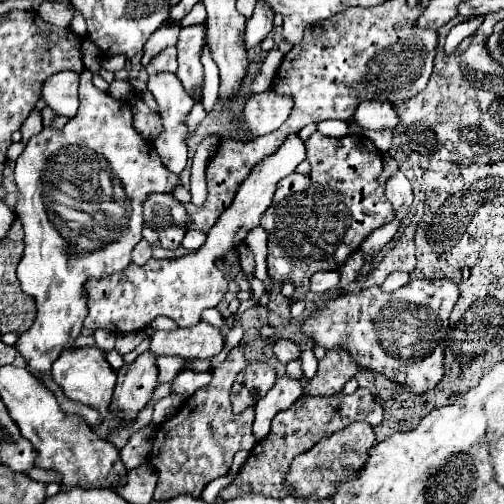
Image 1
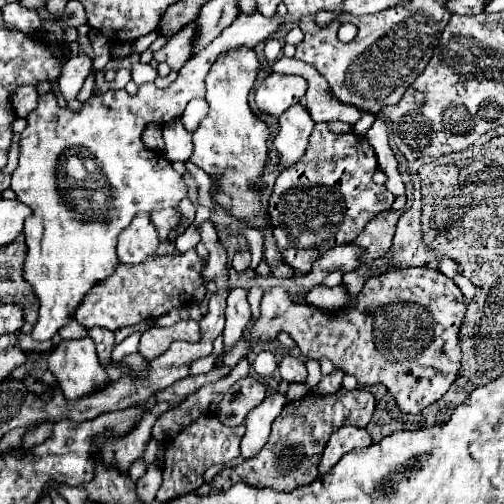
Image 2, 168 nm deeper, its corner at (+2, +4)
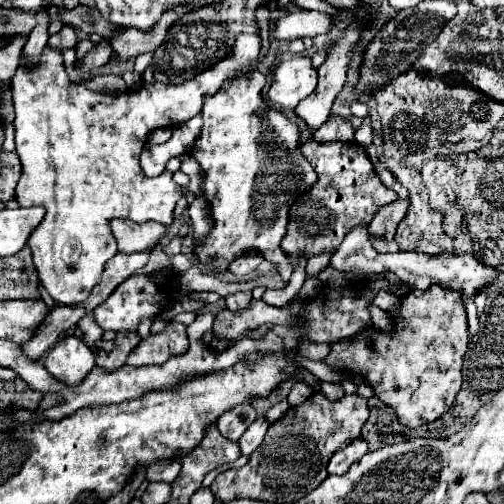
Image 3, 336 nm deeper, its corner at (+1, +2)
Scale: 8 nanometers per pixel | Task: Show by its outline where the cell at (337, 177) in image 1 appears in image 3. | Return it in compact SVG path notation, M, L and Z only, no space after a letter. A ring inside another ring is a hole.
M310 139L302 145L302 153L318 171L318 183L314 185L314 191L300 195L294 207L290 209L288 231L282 239L282 249L286 255L310 257L310 253L314 255L314 251L310 249L312 243L322 239L324 247L320 251L336 249L346 237L346 231L350 231L350 227L356 227L360 223L368 225L378 207L398 199L398 195L392 189L382 185L364 147L360 147L358 143L316 143L314 139Z

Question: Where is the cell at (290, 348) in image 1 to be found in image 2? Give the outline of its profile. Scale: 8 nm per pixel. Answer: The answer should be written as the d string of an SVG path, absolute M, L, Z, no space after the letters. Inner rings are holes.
M285 353L285 355L281 357L279 373L281 373L281 377L283 377L285 381L289 381L289 383L305 383L305 379L307 379L307 369L305 369L305 365L303 365L297 357L293 357L291 353Z

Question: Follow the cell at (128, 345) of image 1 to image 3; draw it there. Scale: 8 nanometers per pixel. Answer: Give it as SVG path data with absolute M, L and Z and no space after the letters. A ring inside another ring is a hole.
M168 323L160 333L142 339L126 359L126 365L162 365L170 357L188 351L188 335L182 323Z

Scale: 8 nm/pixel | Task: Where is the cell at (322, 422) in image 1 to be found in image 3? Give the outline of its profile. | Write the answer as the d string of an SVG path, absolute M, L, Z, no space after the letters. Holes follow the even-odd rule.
M316 391L306 403L290 407L282 419L270 425L264 443L250 455L242 469L228 469L212 483L212 493L218 501L250 497L270 503L292 503L314 491L326 477L330 457L360 437L360 429L368 419L366 399L360 395L344 395L340 401L326 399Z

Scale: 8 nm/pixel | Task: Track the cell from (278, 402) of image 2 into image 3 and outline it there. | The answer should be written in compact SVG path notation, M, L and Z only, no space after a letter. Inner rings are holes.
M262 417L262 419L256 419L256 421L246 429L246 433L240 437L240 441L238 441L242 455L250 455L250 453L262 443L266 431L268 431L268 421L266 421L264 417Z

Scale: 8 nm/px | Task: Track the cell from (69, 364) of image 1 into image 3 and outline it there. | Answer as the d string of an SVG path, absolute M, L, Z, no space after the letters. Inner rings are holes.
M66 335L46 355L44 367L66 385L78 385L94 367L94 351L76 335Z

